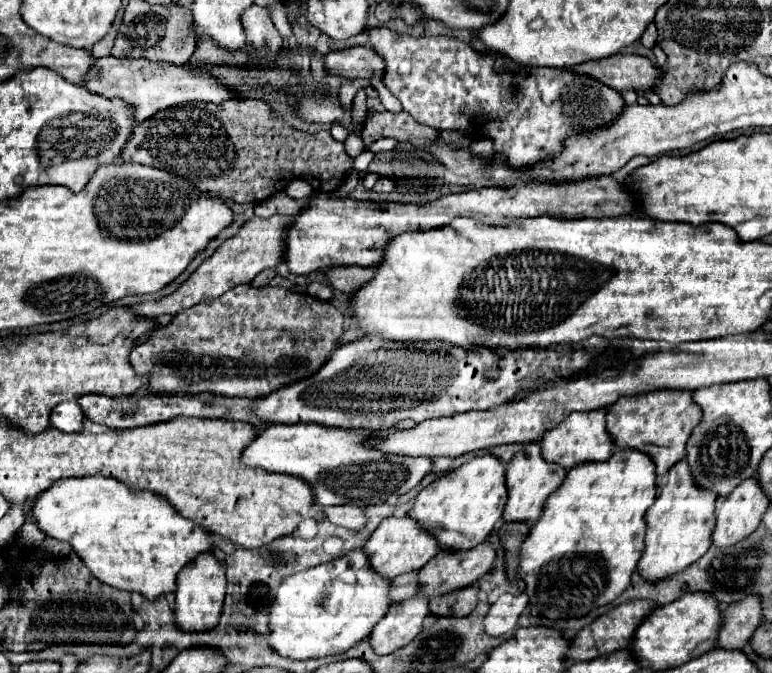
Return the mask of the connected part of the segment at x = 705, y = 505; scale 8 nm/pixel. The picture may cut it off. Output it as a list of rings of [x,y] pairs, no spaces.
[[[680,460],[672,466],[666,486],[662,486],[660,496],[646,514],[646,548],[638,562],[638,572],[646,580],[656,582],[660,578],[682,572],[686,566],[708,552],[708,548],[712,546],[712,530],[716,528],[716,498],[718,494],[710,494],[710,490],[700,490],[700,486],[694,484],[686,460]]]

